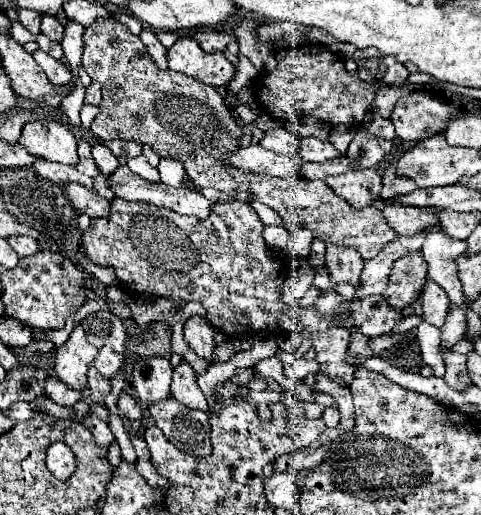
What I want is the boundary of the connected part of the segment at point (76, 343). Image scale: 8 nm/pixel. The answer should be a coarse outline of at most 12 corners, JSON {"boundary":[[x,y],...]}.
{"boundary":[[73,328],[55,354],[55,374],[73,390],[85,390],[97,348]]}

